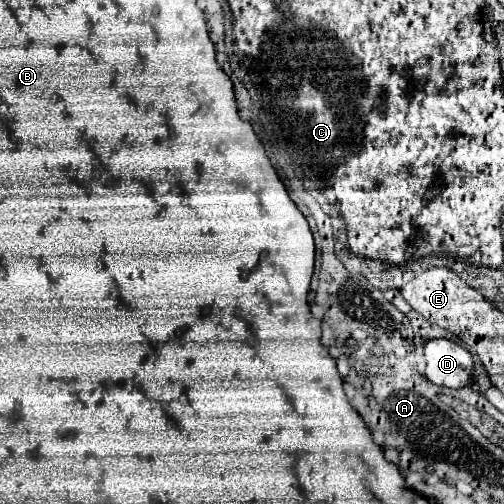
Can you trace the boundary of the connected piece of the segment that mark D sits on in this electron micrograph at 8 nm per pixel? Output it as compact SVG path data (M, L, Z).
M432 339L424 345L426 377L448 389L462 389L474 381L474 361L468 349L450 339Z

